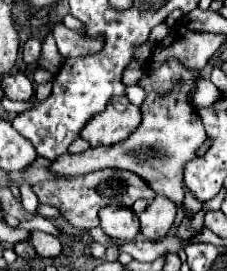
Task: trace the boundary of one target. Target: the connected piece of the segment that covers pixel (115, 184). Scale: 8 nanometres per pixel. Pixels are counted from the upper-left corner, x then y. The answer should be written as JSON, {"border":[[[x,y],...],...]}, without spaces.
{"border":[[[103,168],[99,172],[89,172],[85,176],[79,178],[71,178],[71,180],[49,180],[43,184],[33,186],[37,198],[41,204],[51,204],[55,208],[61,210],[63,218],[67,218],[77,230],[91,230],[95,226],[99,226],[99,210],[111,204],[117,206],[125,206],[131,208],[139,198],[145,200],[153,200],[155,192],[149,188],[149,184],[137,176],[135,172],[127,172],[127,170],[115,170],[115,168]]]}

